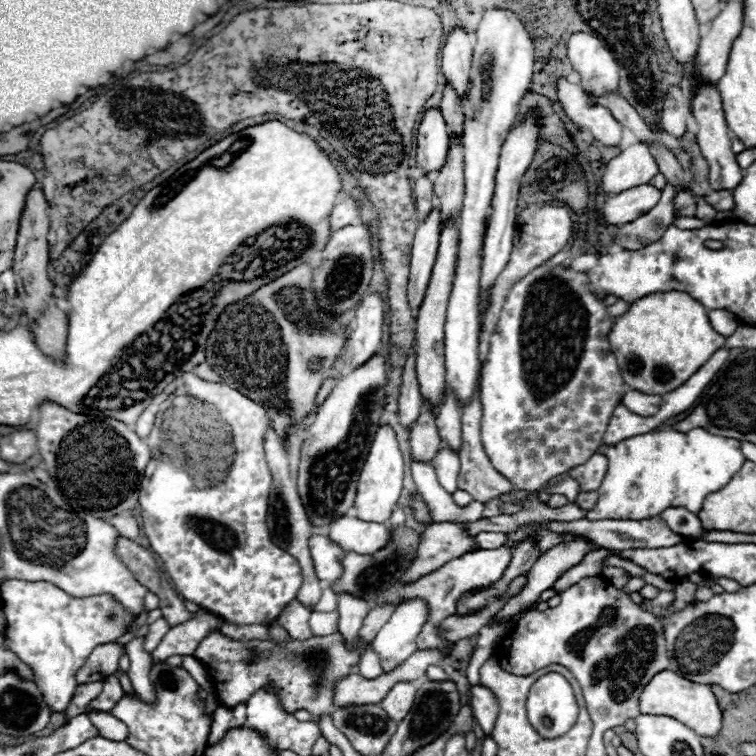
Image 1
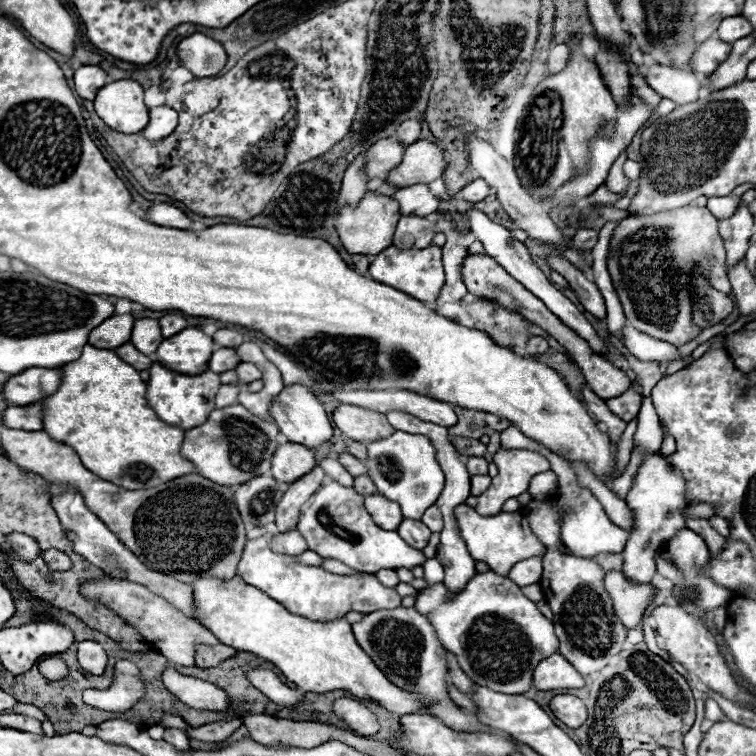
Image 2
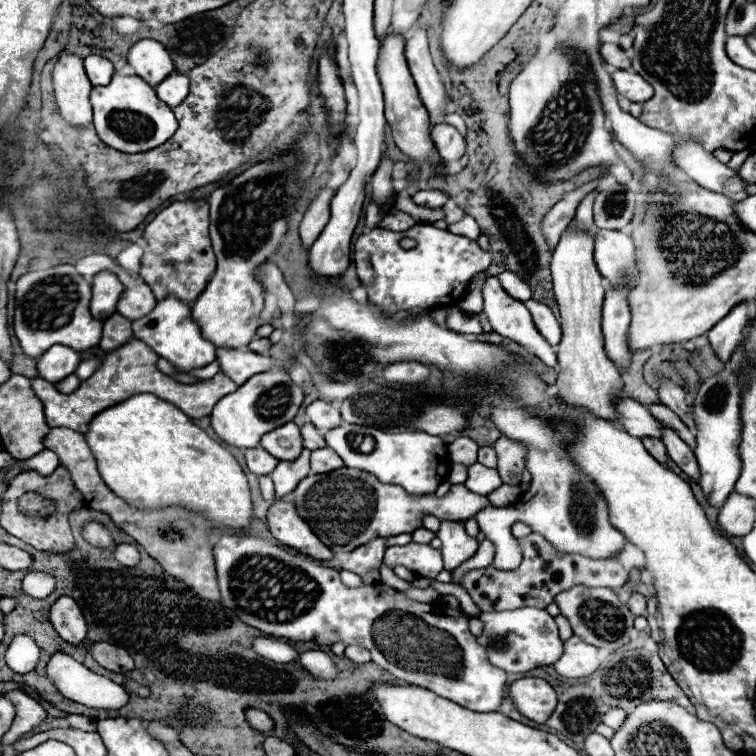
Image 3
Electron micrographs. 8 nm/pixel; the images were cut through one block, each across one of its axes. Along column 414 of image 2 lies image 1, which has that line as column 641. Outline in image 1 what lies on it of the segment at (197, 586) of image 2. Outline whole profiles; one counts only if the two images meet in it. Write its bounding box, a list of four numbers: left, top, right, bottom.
[640,670,722,736]

